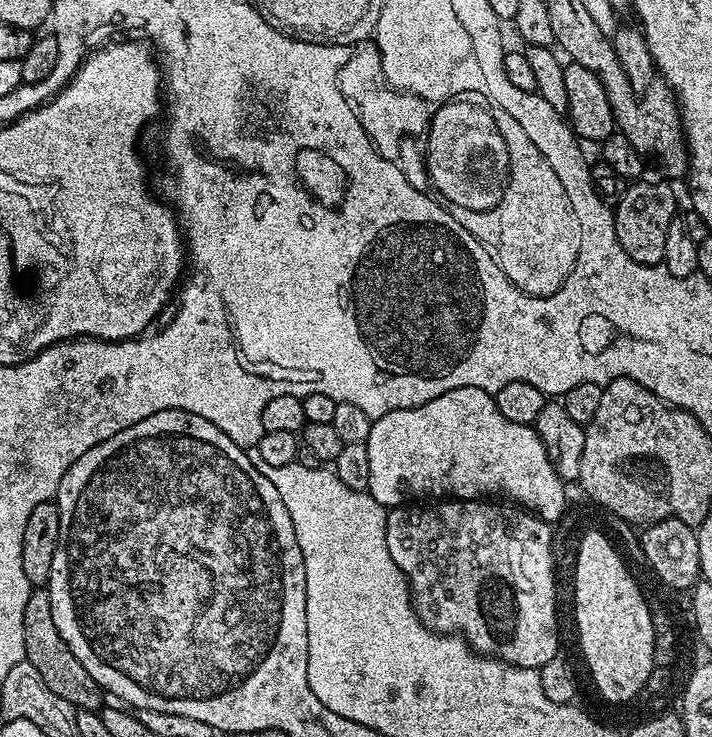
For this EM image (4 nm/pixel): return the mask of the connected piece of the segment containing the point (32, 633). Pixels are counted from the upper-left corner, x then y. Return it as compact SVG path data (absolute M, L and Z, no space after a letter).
M34 590L26 602L26 610L22 610L22 626L24 627L24 659L34 670L38 670L38 678L46 682L58 698L66 698L75 708L82 712L100 712L106 704L104 689L90 678L86 666L74 658L74 650L66 646L66 638L58 634L58 626L54 626L54 610L50 606L47 591Z

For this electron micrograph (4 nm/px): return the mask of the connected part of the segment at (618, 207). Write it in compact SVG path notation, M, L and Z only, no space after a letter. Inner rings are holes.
M648 179L629 183L620 193L614 204L614 230L618 234L618 242L622 242L622 250L626 250L634 262L660 266L666 254L666 234L670 230L670 222L678 216L676 192L668 185L671 183L667 179Z

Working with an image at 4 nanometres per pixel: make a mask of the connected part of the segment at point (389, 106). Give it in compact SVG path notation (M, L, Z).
M365 42L349 55L346 66L338 74L338 88L342 90L342 98L354 110L355 116L360 117L360 129L366 130L369 141L375 146L378 155L387 163L398 166L402 174L406 174L406 182L414 186L419 192L428 192L430 181L428 178L428 162L426 153L429 149L428 134L434 128L434 108L429 101L418 98L409 92L399 92L393 88L384 77L382 58L375 43Z

